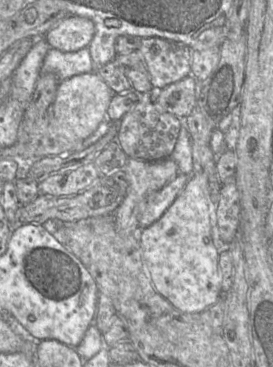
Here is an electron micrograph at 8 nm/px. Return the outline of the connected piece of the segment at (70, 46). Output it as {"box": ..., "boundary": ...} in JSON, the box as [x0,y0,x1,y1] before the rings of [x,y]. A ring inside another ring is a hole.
{"box":[44,16,94,52],"boundary":[[[71,16],[58,23],[44,38],[52,49],[62,52],[76,52],[89,47],[94,32],[93,21]]]}

